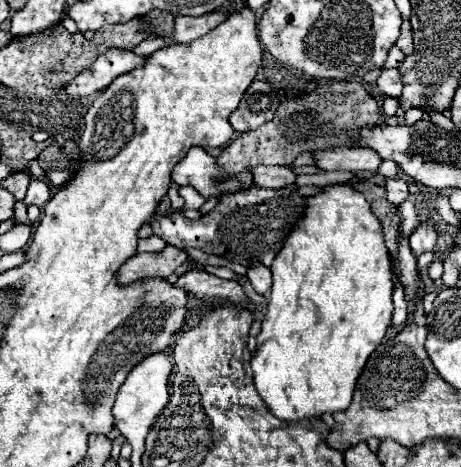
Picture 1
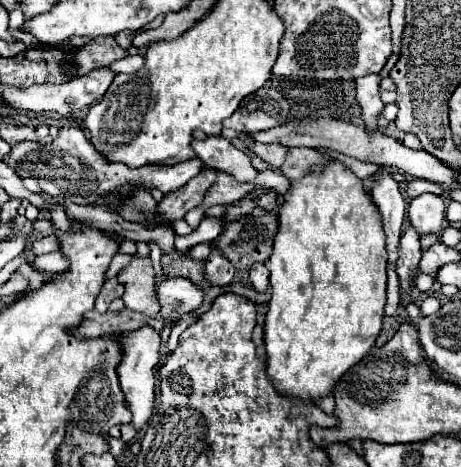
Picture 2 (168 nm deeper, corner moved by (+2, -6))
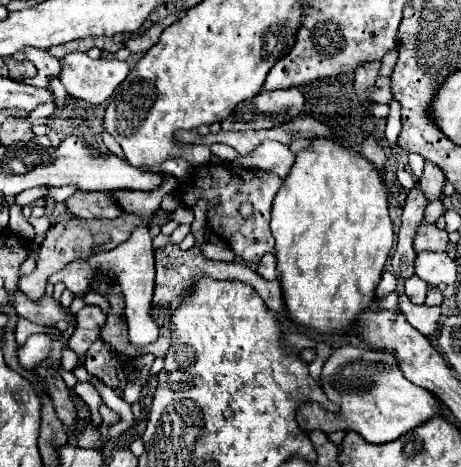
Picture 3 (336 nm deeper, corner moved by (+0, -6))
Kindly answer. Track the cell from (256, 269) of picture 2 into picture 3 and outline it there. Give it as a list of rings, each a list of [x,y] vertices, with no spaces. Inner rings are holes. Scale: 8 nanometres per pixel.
[[[270,252],[270,254],[264,254],[264,258],[260,260],[256,272],[258,272],[264,280],[276,280],[276,278],[278,278],[278,274],[276,274],[276,258],[274,258],[272,252]]]

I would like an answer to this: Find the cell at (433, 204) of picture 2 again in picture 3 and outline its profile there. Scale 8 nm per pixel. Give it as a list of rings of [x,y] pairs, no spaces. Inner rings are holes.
[[[426,162],[424,166],[424,174],[420,178],[420,190],[424,192],[424,196],[428,198],[428,202],[436,202],[442,198],[442,190],[444,190],[444,174],[442,170],[432,164],[432,162]]]

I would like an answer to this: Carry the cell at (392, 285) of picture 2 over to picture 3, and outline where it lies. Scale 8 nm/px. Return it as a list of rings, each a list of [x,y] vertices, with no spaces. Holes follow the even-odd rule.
[[[384,270],[382,280],[380,280],[378,288],[376,288],[376,298],[378,298],[378,300],[382,300],[384,296],[388,296],[388,294],[390,294],[390,292],[394,292],[394,290],[396,290],[396,276],[394,276],[392,272]]]

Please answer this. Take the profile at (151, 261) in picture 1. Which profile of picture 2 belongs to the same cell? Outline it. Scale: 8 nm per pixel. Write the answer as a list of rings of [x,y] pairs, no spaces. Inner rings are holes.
[[[116,278],[106,280],[104,286],[102,286],[102,290],[100,290],[100,294],[98,294],[98,298],[96,298],[94,310],[98,310],[98,312],[106,312],[108,306],[110,306],[110,302],[112,302],[114,298],[120,298],[122,294],[124,294],[124,286],[122,286]]]

